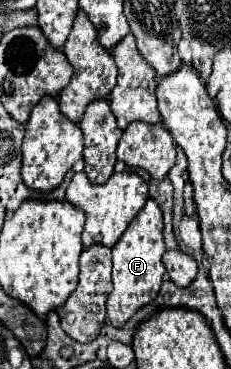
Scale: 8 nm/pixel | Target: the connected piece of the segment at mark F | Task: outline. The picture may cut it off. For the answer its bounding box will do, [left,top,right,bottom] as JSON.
[107,198,165,326]

